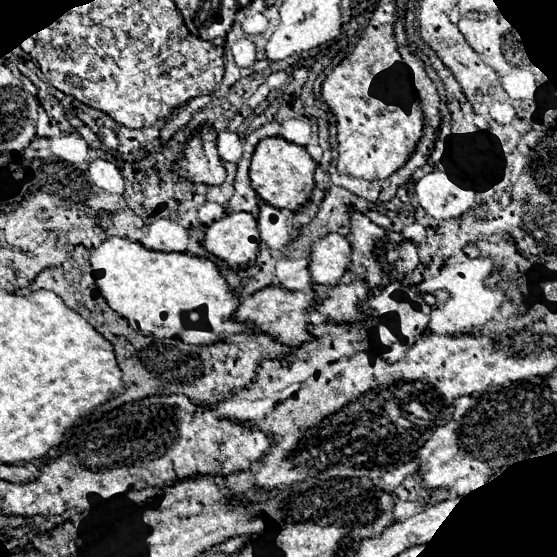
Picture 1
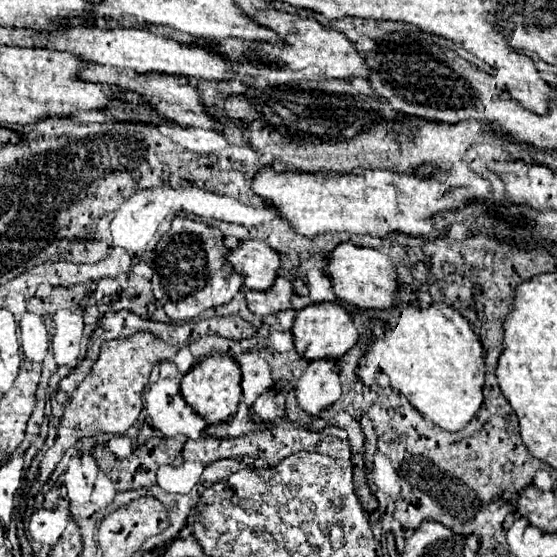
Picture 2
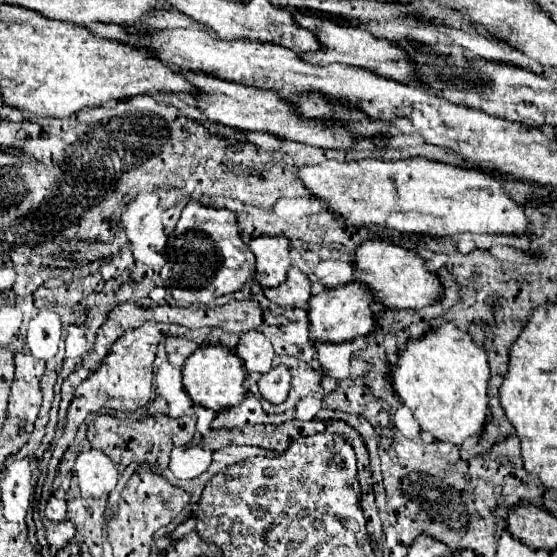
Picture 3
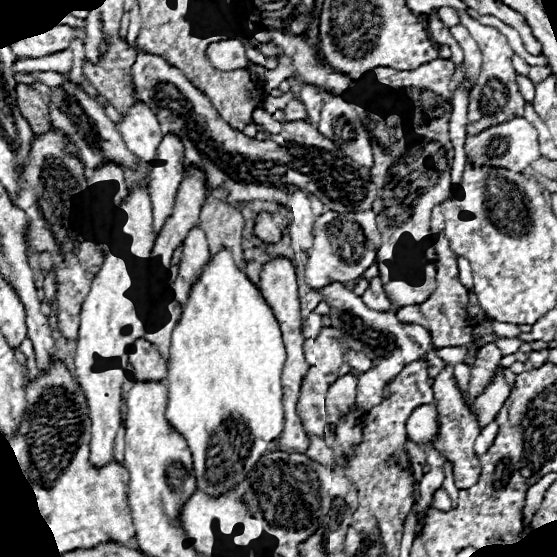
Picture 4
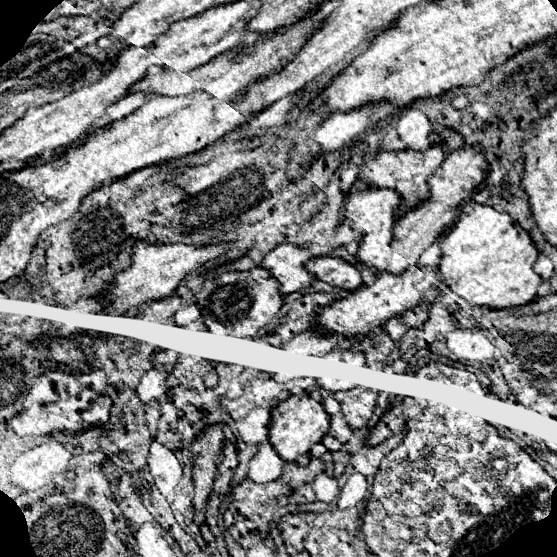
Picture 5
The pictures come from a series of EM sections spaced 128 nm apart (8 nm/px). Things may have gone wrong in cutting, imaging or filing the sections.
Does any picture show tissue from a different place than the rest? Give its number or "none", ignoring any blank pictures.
4

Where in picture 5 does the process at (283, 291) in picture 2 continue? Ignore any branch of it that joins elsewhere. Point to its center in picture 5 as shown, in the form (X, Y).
(333, 271)

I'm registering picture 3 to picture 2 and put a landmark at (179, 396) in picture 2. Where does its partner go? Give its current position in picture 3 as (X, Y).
(184, 384)

